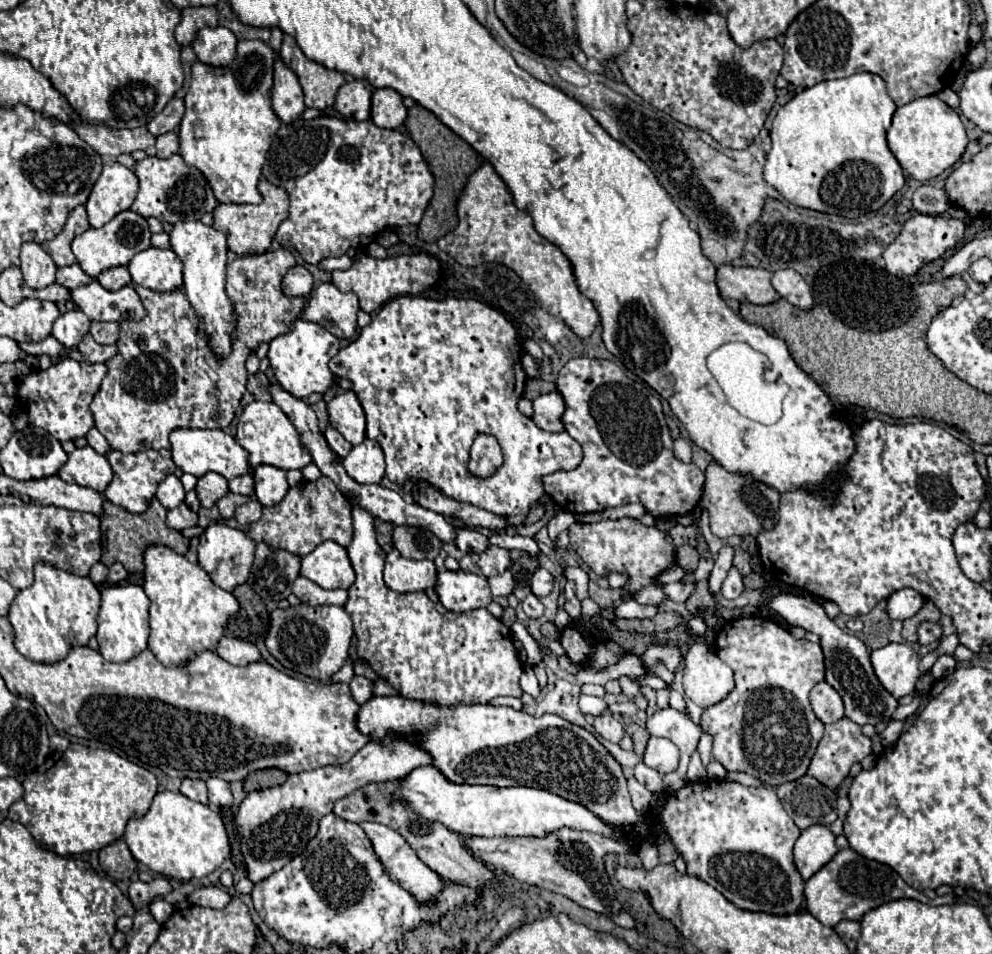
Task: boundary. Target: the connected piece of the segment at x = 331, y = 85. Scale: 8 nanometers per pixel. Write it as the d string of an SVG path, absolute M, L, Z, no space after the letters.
M284 36L280 58L292 72L296 72L308 108L324 110L334 104L338 88L346 82L340 72L328 70L322 64L308 60L292 36Z

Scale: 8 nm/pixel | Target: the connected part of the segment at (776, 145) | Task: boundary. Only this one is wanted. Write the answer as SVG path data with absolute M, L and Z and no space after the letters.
M854 74L840 80L820 82L798 92L774 118L770 130L772 150L766 158L764 180L790 204L826 214L858 218L882 208L904 186L902 168L886 142L886 128L890 128L894 112L896 104L888 96L886 82L878 74Z

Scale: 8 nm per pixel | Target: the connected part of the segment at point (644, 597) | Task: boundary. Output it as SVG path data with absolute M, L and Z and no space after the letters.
M650 584L642 592L636 592L634 600L638 604L654 604L654 606L658 606L664 600L664 592L656 584Z

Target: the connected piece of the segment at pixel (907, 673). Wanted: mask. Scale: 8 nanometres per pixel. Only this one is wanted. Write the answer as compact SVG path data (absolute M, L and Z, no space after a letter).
M892 642L880 650L872 650L872 666L880 684L894 698L912 694L920 678L918 656L908 644Z

